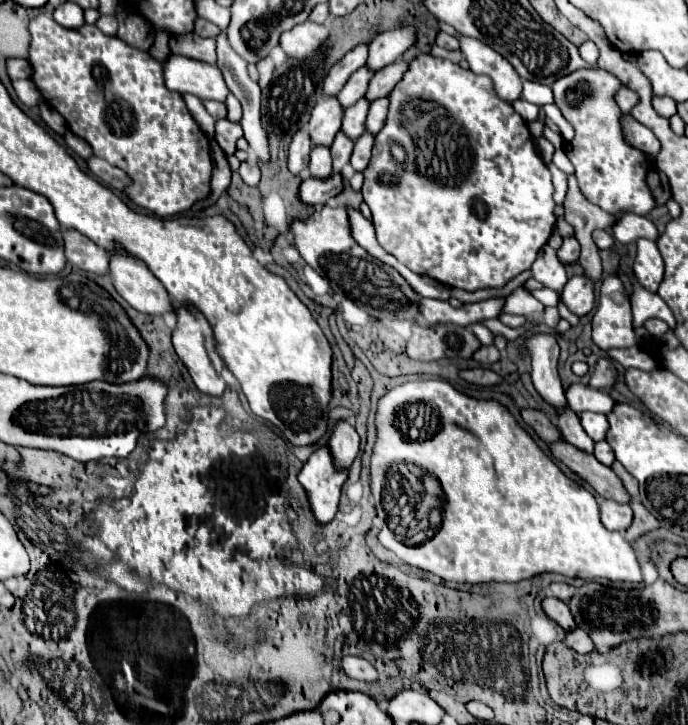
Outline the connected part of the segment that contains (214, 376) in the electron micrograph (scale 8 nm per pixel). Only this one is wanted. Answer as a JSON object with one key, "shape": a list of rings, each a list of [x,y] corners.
{"shape":[[[177,307],[177,329],[173,331],[173,347],[199,391],[209,395],[221,395],[225,391],[227,383],[221,377],[221,369],[225,367],[225,363],[221,363],[221,357],[213,347],[213,339],[209,339],[209,327],[205,327],[205,321],[201,319],[201,315],[197,315],[197,311],[185,311],[183,307]]]}

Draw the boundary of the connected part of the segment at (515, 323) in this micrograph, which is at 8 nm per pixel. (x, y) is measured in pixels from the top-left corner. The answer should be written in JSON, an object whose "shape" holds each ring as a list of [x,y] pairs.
{"shape":[[[503,313],[503,315],[499,317],[499,321],[501,321],[503,325],[507,325],[507,327],[517,329],[517,327],[523,327],[523,325],[525,325],[527,317],[525,317],[525,315],[509,315],[509,313]]]}

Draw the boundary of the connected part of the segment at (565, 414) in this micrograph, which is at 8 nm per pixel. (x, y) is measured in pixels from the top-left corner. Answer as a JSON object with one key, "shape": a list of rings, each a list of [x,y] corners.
{"shape":[[[565,407],[561,413],[559,413],[559,421],[557,421],[557,427],[561,429],[563,433],[563,439],[579,449],[585,449],[587,453],[593,453],[593,445],[595,441],[583,431],[581,423],[579,423],[579,415],[575,411],[571,411],[569,407]]]}

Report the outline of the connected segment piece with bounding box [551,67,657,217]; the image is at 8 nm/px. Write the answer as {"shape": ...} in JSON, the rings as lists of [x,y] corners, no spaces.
{"shape":[[[589,67],[557,79],[551,87],[555,105],[575,129],[575,139],[566,144],[565,152],[575,167],[575,175],[585,197],[613,217],[623,213],[647,215],[655,209],[657,203],[647,183],[647,175],[657,165],[647,153],[625,141],[621,125],[623,111],[615,101],[617,91],[625,87],[621,79],[607,69]]]}

